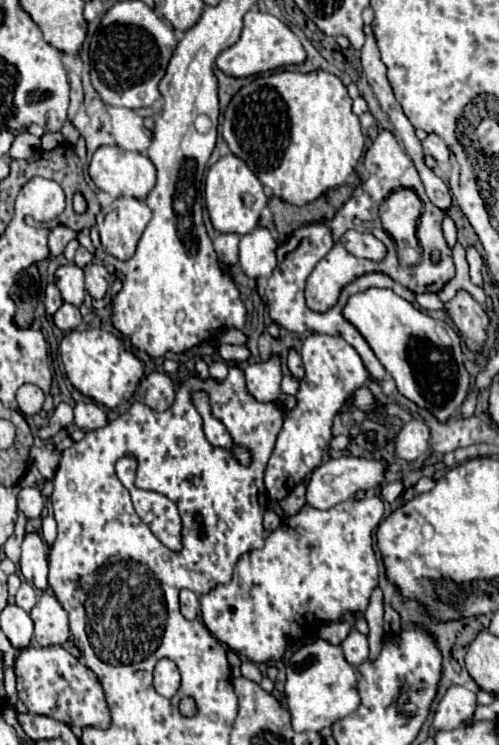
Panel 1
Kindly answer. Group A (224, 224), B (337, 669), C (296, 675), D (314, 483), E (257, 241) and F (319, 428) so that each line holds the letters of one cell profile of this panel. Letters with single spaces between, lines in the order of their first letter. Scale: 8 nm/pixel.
A
B C
D
E
F

